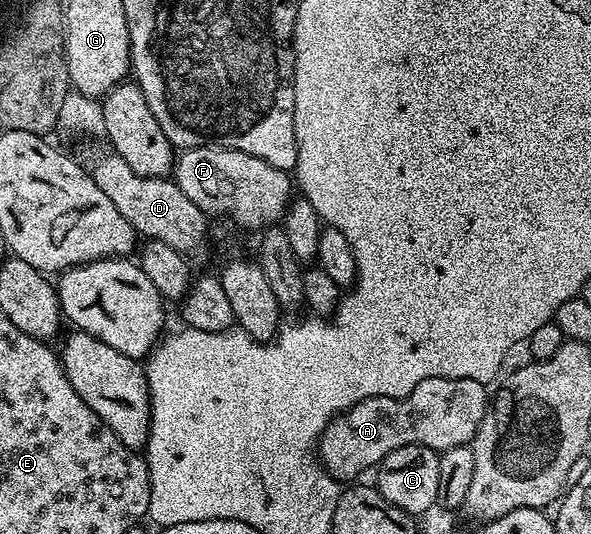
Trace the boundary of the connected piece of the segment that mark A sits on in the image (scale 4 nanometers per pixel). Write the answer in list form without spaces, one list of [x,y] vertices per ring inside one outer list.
[[[428,377],[424,381],[420,381],[420,385],[416,385],[416,389],[412,389],[412,393],[408,393],[402,399],[393,399],[392,397],[368,397],[364,401],[360,401],[356,405],[352,405],[348,411],[342,412],[341,415],[337,415],[334,419],[331,419],[330,423],[324,429],[321,439],[318,440],[316,448],[317,454],[320,456],[320,462],[326,469],[326,474],[333,477],[335,480],[343,481],[342,479],[350,479],[346,481],[354,481],[361,471],[377,468],[384,457],[388,457],[388,453],[392,453],[392,449],[400,449],[404,445],[420,445],[421,447],[427,447],[436,452],[444,452],[453,447],[467,446],[473,440],[474,434],[478,432],[478,426],[480,421],[484,417],[486,408],[488,406],[488,387],[487,384],[480,381],[472,381],[471,379],[449,379],[448,377]]]

